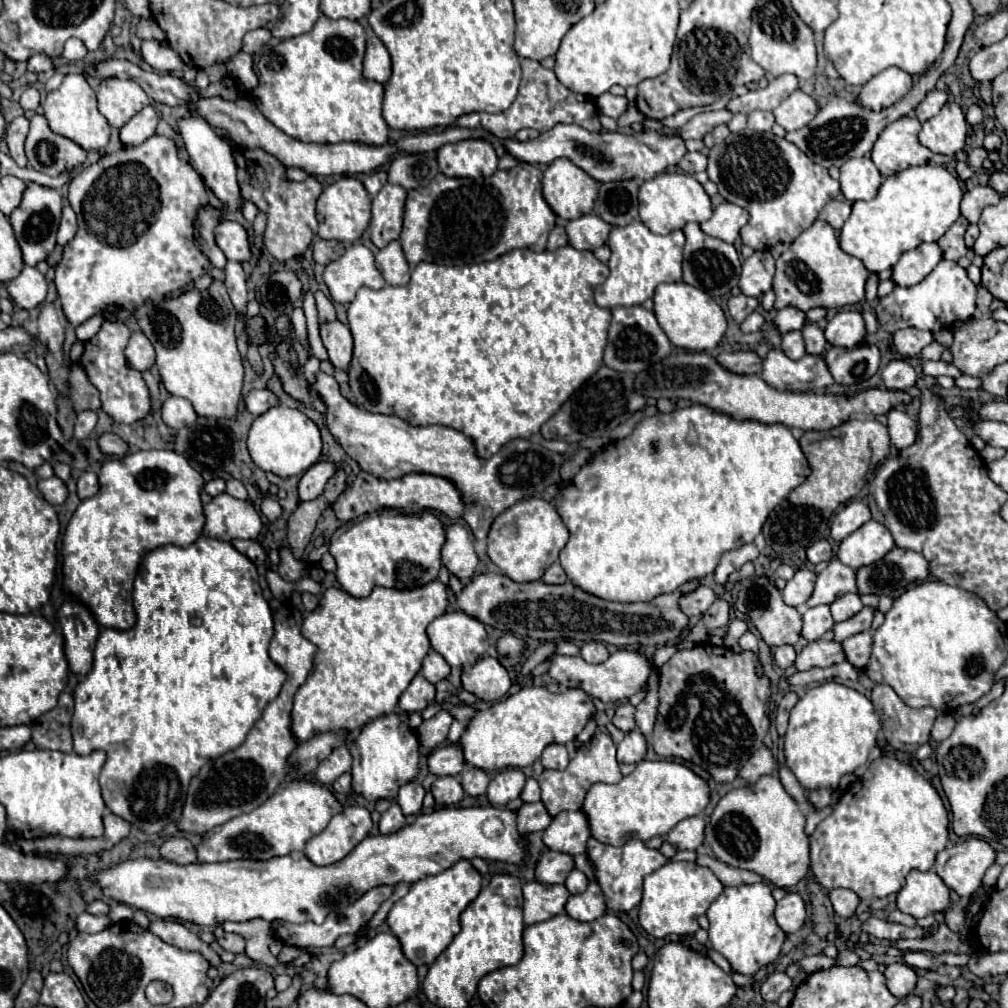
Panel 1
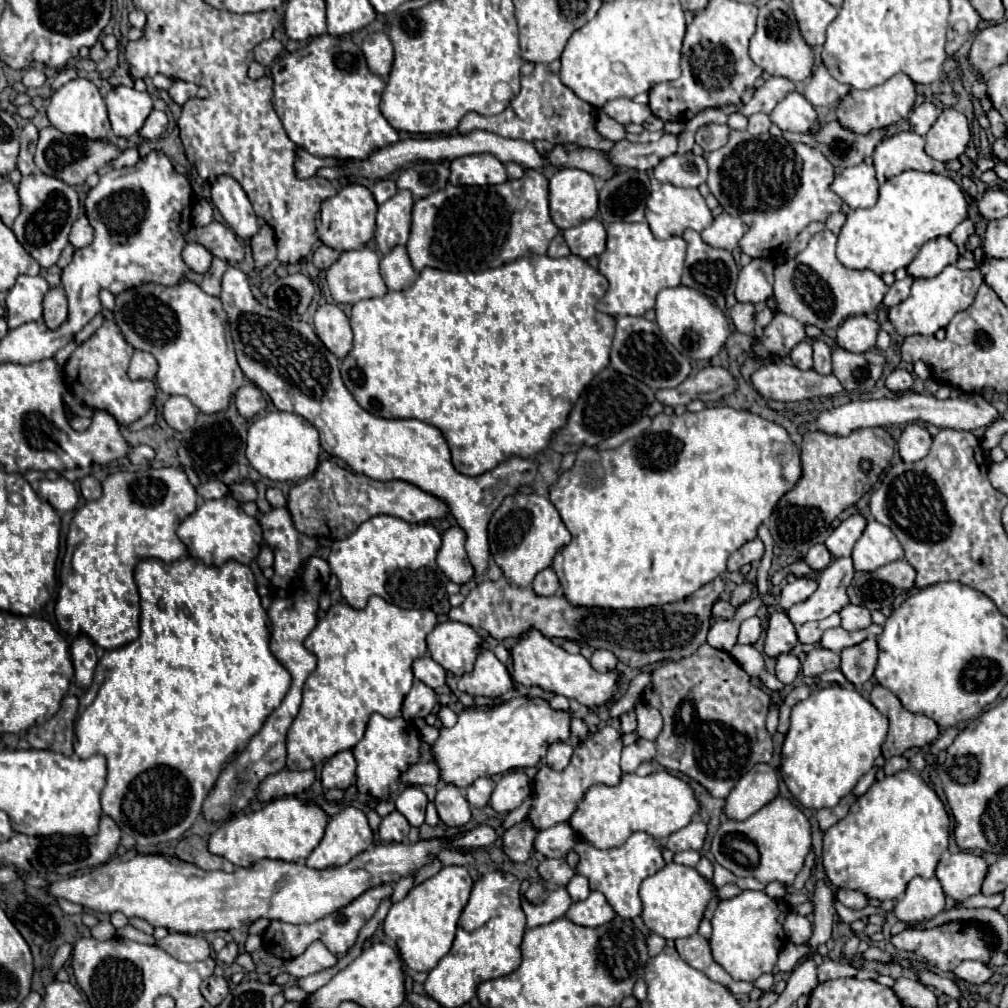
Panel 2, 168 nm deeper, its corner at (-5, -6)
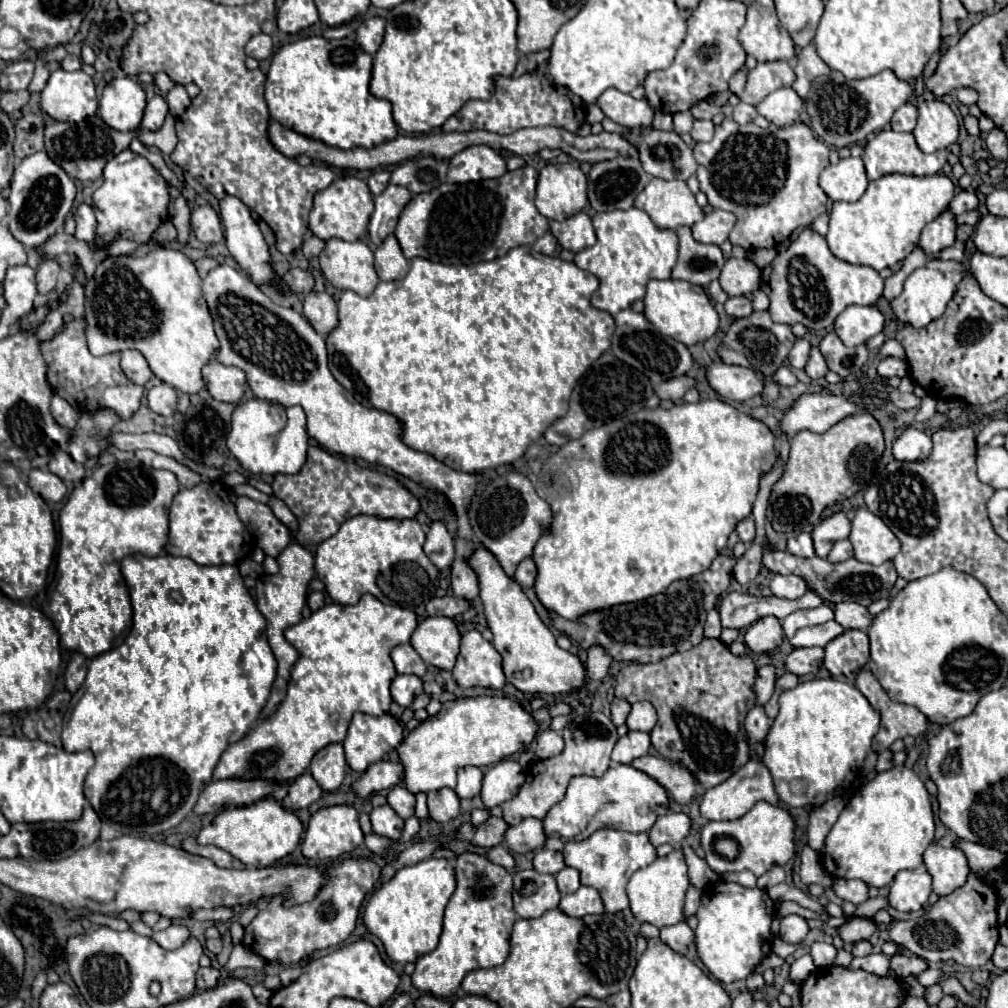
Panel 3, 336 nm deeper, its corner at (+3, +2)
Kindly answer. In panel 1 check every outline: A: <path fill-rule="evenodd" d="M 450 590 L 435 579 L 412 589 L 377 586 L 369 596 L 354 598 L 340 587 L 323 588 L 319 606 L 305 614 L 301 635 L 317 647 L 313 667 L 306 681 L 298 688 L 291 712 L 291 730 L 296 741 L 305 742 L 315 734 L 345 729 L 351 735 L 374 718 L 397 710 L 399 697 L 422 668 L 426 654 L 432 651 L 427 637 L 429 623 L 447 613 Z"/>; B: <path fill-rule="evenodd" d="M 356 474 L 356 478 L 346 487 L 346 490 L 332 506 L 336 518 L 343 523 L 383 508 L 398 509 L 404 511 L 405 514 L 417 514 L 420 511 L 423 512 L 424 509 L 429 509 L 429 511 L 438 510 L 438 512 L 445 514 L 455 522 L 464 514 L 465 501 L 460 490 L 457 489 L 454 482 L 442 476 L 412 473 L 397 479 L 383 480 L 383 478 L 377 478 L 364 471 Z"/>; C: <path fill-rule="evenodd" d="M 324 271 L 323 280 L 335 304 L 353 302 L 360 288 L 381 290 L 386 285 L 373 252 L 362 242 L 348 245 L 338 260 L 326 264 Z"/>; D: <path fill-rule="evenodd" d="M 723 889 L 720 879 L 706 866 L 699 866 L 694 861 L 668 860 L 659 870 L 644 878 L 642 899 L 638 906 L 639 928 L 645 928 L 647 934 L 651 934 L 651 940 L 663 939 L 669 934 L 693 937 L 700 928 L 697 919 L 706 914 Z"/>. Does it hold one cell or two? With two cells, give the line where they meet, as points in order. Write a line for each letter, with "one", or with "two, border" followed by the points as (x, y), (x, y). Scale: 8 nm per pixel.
A: one
B: one
C: one
D: one

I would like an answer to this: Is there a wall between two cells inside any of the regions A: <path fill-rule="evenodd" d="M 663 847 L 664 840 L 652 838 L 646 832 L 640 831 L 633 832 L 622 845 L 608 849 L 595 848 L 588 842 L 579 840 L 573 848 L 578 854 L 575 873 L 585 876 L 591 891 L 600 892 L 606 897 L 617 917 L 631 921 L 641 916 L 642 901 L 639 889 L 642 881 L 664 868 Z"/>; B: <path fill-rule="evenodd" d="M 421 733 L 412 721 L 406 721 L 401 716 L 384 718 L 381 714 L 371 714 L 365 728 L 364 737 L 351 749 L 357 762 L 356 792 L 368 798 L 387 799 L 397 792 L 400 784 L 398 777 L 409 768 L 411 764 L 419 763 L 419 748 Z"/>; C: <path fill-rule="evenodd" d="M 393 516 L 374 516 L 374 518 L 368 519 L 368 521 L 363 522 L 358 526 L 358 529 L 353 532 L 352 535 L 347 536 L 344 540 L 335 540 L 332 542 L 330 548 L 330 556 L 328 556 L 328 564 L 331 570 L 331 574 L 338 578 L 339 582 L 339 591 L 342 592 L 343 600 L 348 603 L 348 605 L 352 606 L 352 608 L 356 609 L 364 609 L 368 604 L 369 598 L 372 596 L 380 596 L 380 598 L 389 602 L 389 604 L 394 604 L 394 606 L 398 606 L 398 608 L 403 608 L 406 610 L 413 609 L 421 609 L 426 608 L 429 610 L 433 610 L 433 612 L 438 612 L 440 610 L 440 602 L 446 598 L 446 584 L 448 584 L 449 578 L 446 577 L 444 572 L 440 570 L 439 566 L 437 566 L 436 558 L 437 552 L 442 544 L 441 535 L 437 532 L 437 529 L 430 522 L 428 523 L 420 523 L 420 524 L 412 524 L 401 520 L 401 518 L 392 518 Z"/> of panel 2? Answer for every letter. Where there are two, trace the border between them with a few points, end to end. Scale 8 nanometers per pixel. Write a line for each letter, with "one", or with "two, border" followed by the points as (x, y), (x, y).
A: one
B: one
C: one

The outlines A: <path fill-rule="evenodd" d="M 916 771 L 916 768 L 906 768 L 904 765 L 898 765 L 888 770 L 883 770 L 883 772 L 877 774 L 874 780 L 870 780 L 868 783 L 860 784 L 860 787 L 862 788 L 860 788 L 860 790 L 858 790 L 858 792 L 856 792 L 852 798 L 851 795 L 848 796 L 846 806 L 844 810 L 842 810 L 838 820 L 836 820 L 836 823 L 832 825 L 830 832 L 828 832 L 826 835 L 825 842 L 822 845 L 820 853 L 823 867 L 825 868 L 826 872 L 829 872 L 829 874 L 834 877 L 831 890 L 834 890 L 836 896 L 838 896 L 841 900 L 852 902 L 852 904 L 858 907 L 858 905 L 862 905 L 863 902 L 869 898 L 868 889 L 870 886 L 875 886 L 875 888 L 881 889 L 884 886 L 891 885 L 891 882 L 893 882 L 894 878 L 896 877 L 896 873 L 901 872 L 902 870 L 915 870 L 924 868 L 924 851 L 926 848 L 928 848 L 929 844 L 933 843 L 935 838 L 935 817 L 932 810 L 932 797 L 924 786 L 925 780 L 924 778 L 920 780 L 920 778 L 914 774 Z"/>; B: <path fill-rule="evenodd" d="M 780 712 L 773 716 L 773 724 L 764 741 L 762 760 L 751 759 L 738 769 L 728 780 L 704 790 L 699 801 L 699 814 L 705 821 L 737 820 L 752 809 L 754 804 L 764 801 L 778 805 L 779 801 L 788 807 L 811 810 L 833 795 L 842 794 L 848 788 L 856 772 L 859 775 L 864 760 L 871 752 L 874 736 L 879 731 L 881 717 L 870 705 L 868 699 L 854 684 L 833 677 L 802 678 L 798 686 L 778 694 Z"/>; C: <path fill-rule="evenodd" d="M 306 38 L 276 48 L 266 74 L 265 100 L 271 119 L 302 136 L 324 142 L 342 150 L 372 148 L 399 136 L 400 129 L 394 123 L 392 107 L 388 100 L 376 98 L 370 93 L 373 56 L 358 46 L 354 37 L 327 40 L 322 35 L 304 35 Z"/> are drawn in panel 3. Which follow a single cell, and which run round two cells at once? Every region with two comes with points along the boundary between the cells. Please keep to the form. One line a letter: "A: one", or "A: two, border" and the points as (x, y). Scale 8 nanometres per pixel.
A: two, border (834, 878), (840, 876), (861, 879), (868, 887)
B: two, border (760, 761), (770, 772), (775, 794), (779, 800)
C: one

